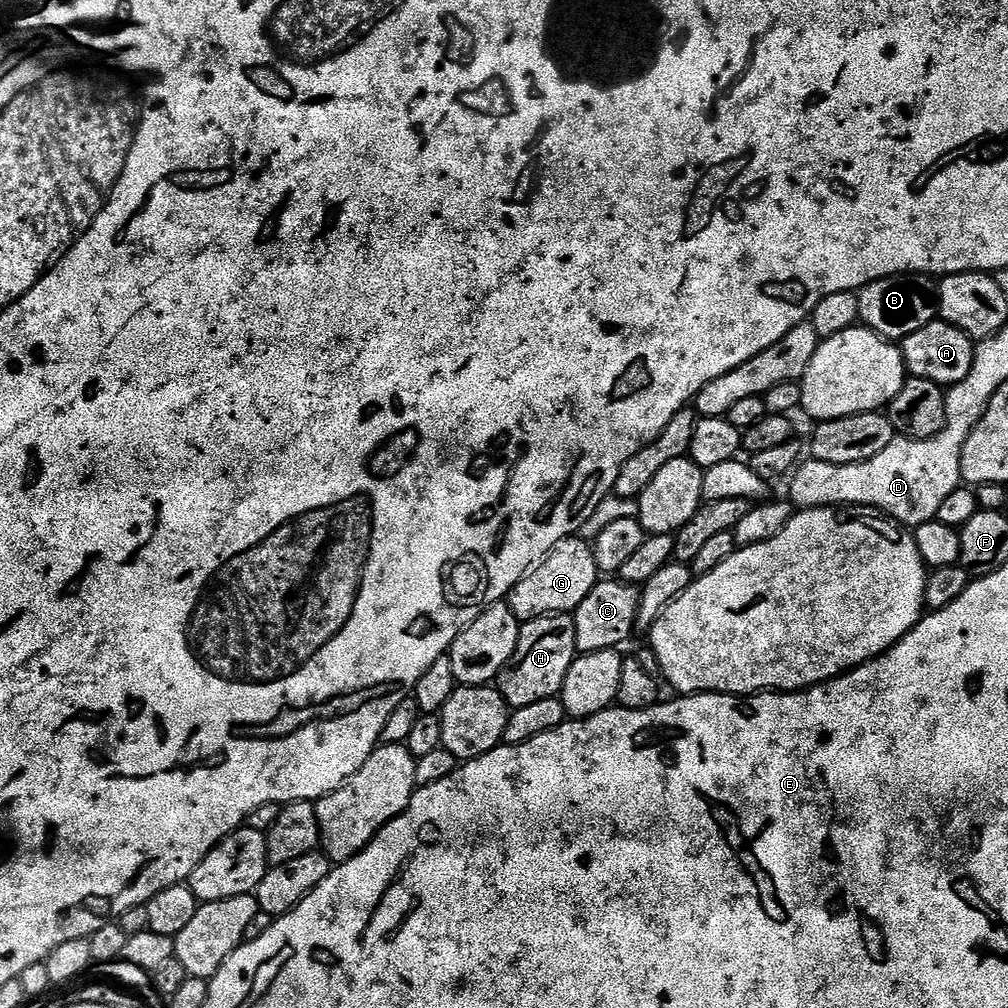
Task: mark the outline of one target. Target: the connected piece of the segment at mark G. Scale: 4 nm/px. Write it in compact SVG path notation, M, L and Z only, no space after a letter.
M579 535L567 536L562 542L558 542L558 546L554 546L554 550L550 550L550 554L545 560L540 561L523 580L515 584L511 592L508 593L506 602L521 622L533 620L539 616L572 614L582 602L582 598L586 598L586 594L590 594L590 590L594 590L600 575L600 567L596 565L596 559L592 553L592 544L580 539Z

